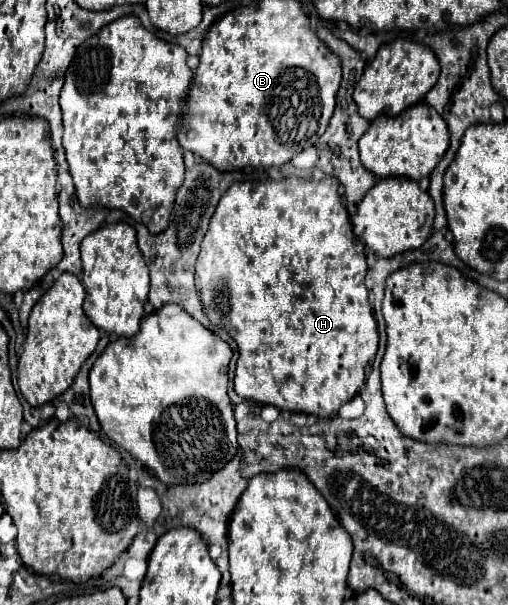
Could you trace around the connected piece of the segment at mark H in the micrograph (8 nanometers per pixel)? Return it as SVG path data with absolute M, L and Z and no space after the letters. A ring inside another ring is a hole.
M284 177L280 181L268 179L268 181L242 181L230 185L230 189L220 197L218 209L210 221L210 229L202 241L200 255L196 259L196 277L200 287L200 301L204 307L206 317L222 325L232 339L238 345L238 363L236 363L236 375L234 375L234 391L246 399L256 401L262 405L276 405L282 411L288 413L306 413L314 417L330 417L336 415L338 409L350 401L358 389L366 381L366 367L376 355L378 349L378 327L368 303L368 289L364 285L366 277L366 251L362 241L354 235L350 215L342 203L342 197L338 193L338 181L334 177L326 177L322 181L314 179L300 179L300 177Z

